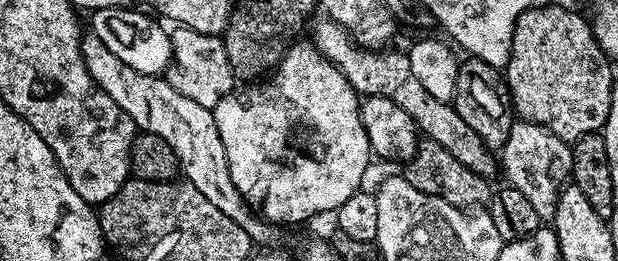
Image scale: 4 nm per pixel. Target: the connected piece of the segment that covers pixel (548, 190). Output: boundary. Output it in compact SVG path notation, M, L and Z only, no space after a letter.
M517 119L509 129L509 138L499 150L499 165L503 173L505 169L505 181L523 193L524 198L535 207L540 220L552 222L561 190L573 172L570 142L559 139L559 135L547 131L541 125Z

